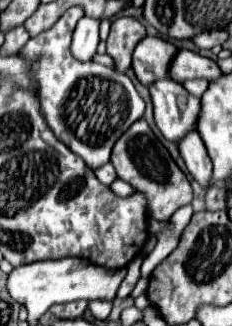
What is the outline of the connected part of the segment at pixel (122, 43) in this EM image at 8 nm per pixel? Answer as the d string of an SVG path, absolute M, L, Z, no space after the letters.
M117 17L111 23L107 37L107 53L115 59L117 71L131 69L131 53L141 39L145 39L145 27L133 17Z

